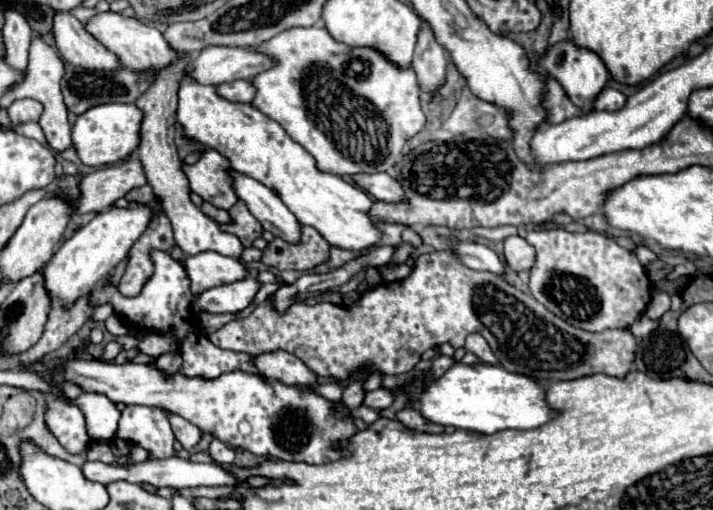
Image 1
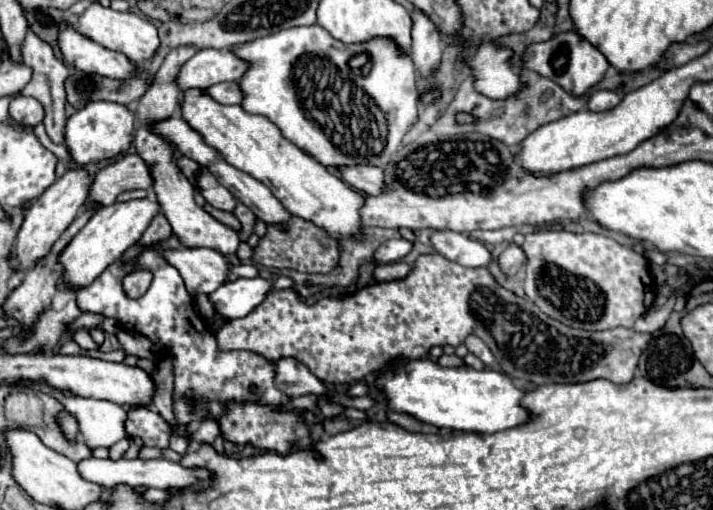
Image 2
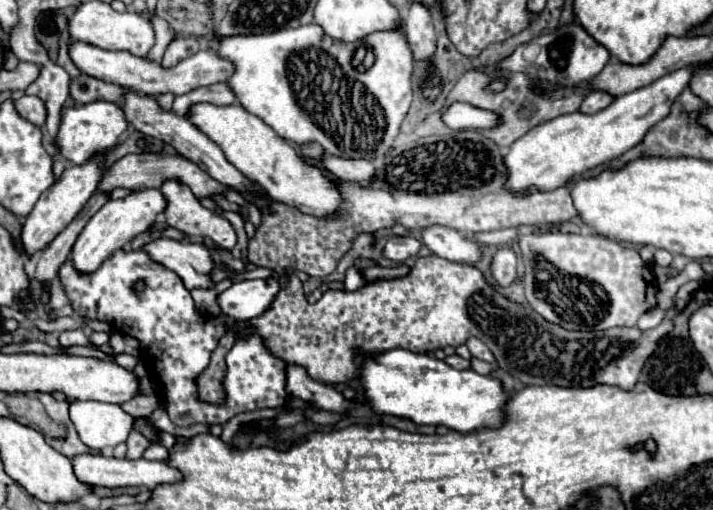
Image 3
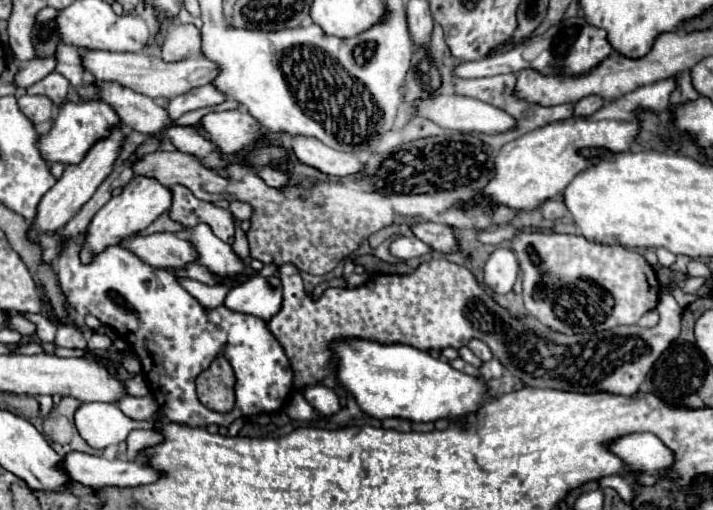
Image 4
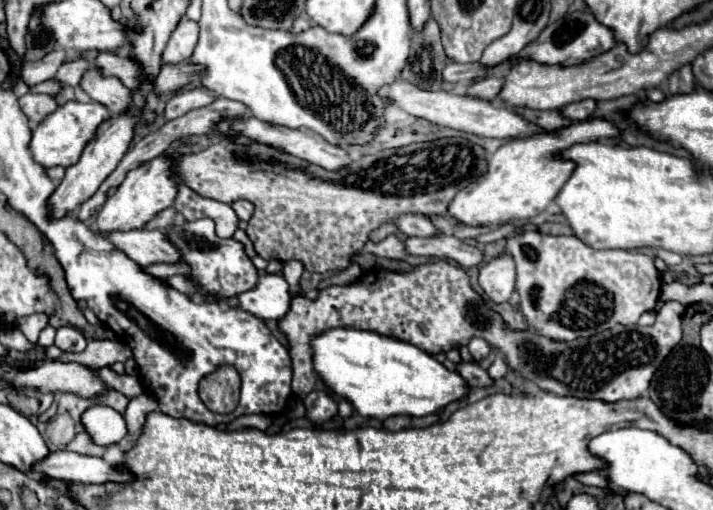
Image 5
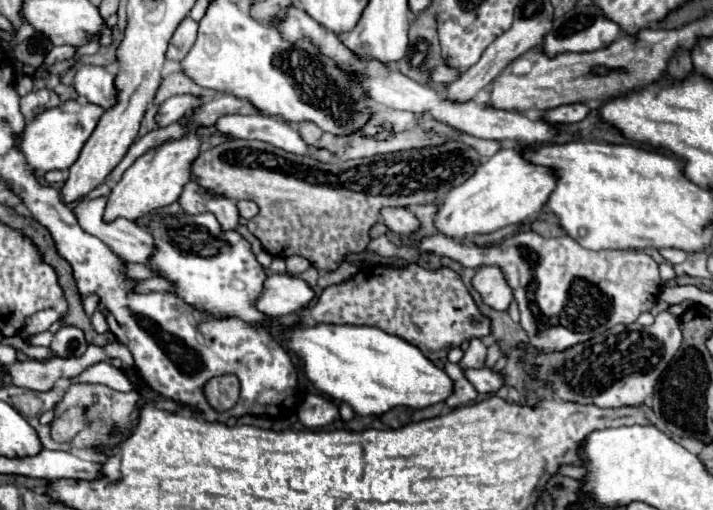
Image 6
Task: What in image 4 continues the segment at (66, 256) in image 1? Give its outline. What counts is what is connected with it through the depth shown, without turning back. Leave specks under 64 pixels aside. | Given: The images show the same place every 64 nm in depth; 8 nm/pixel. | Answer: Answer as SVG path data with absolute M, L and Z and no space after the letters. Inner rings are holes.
M132 176L132 180L122 188L122 192L118 196L112 196L110 202L104 204L92 218L80 254L82 262L90 262L92 254L102 252L106 246L120 244L122 238L142 232L150 222L154 222L162 212L166 212L170 204L172 204L172 190L168 186L160 184L156 178L150 176Z

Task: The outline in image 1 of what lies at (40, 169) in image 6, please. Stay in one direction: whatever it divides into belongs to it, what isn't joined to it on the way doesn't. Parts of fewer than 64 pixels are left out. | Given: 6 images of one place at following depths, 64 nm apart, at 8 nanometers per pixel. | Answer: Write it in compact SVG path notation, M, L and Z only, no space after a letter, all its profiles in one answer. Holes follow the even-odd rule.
M98 104L76 116L70 136L78 158L86 166L104 166L128 158L140 142L140 120L142 110L136 108L136 104Z

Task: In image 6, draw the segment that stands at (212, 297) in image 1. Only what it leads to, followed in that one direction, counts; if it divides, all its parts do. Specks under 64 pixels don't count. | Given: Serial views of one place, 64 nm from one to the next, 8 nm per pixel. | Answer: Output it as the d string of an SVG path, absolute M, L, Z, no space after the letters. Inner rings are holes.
M270 274L264 282L264 290L256 302L256 308L278 318L306 308L312 298L314 290L302 278L292 274Z

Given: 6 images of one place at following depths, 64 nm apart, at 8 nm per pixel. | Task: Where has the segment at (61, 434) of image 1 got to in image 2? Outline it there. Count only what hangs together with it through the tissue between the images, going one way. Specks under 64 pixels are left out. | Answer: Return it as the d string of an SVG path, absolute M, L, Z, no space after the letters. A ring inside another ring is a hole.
M64 410L64 412L60 412L58 422L60 422L60 426L62 426L64 434L66 434L70 440L74 440L74 438L78 436L78 424L76 424L76 420L74 420L66 410Z

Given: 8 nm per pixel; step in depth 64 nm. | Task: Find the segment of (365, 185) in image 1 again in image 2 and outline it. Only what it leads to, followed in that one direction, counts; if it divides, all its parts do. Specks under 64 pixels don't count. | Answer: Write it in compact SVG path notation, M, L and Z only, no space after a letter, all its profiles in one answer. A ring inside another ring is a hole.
M354 164L352 168L336 168L346 184L364 194L380 194L384 190L382 168L368 164Z

